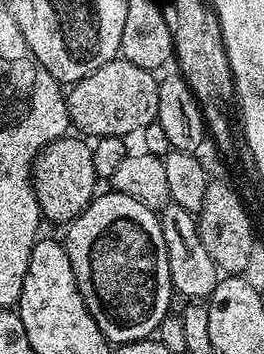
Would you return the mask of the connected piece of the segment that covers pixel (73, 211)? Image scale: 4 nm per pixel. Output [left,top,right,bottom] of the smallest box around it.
[31,135,96,223]

